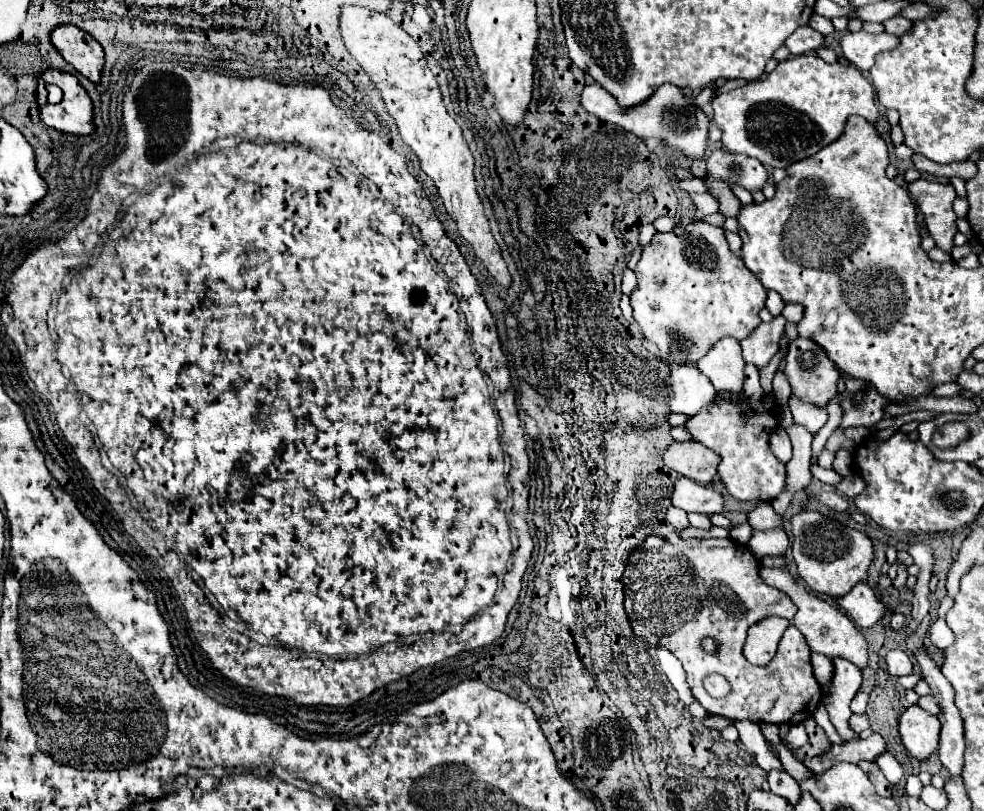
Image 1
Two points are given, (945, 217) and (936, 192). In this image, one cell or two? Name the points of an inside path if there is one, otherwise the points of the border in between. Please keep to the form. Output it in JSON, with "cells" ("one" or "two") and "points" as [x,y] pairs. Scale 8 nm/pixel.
{"cells":"one","points":[[944,216]]}

